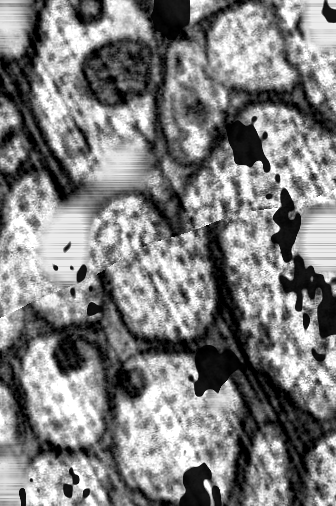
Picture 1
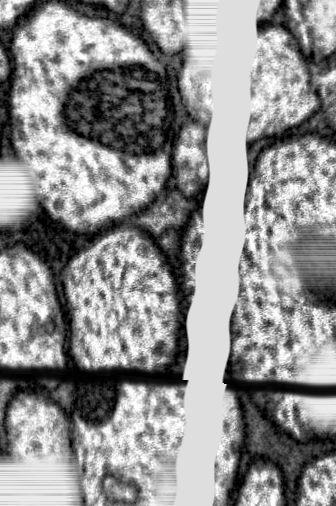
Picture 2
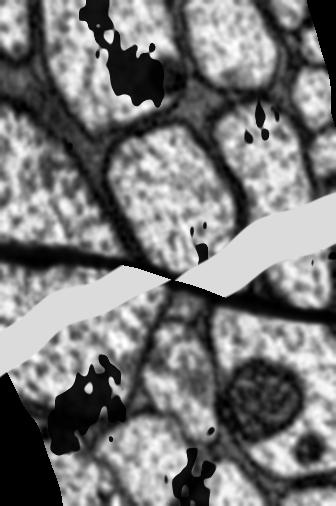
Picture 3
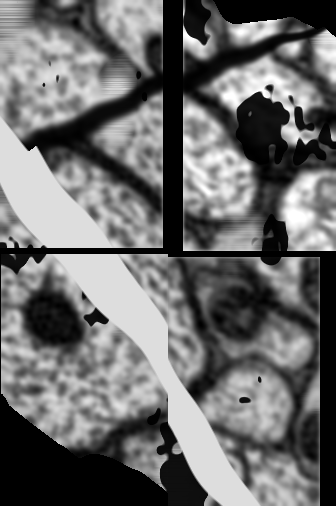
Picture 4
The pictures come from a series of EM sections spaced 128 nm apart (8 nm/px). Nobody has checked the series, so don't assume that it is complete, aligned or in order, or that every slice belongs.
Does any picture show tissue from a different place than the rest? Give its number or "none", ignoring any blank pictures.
none

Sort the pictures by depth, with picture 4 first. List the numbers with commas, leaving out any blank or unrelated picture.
4, 1, 3, 2

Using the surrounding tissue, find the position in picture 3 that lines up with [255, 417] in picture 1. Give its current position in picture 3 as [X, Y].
[38, 66]

